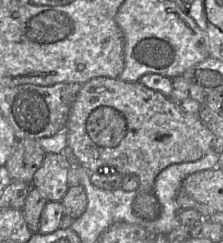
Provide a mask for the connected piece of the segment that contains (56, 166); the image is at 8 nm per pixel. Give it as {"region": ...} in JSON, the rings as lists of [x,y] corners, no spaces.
{"region":[[[48,153],[35,172],[32,186],[49,201],[61,202],[66,194],[71,161],[62,153]]]}

